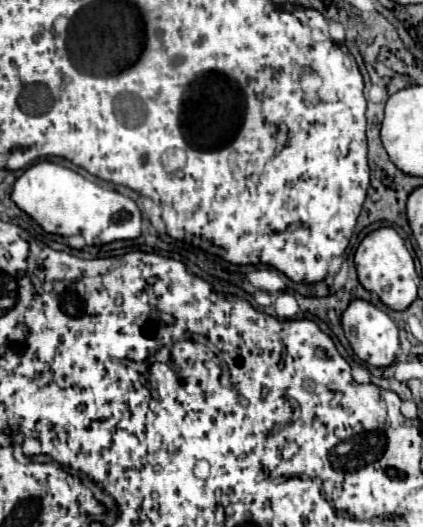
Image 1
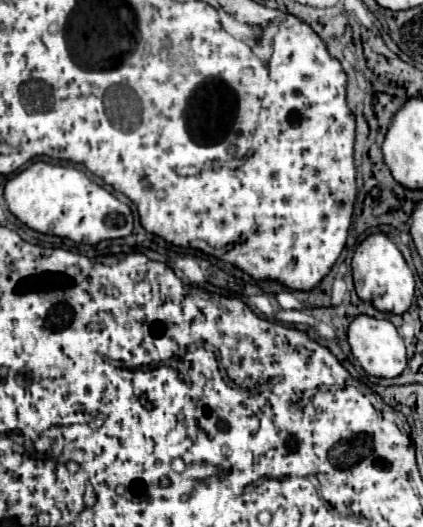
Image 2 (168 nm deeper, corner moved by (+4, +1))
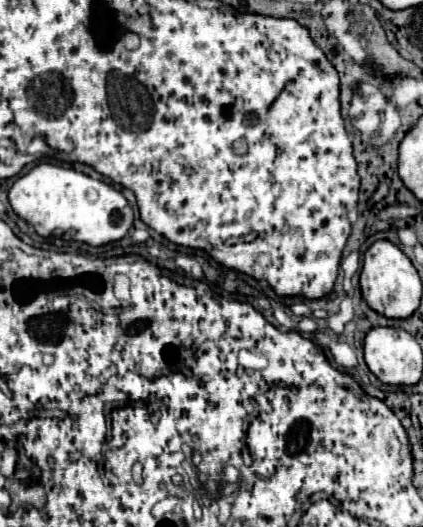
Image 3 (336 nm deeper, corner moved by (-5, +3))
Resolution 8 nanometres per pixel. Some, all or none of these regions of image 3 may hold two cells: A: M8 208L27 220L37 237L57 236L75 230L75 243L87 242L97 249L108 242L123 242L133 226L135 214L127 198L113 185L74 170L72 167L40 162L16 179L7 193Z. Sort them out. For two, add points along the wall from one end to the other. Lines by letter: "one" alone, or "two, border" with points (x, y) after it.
A: one

